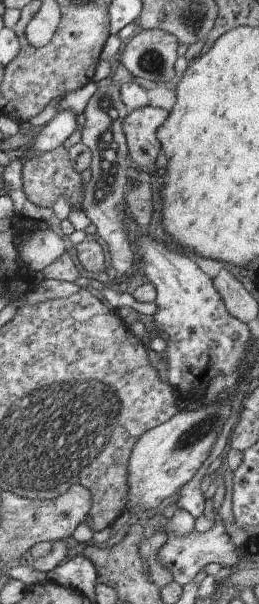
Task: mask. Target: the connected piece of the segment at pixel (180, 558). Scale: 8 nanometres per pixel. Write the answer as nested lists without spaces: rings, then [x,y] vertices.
[[[219,516],[214,517],[214,526],[209,531],[195,530],[182,534],[182,537],[175,533],[169,533],[167,536],[166,543],[158,550],[157,559],[169,571],[172,580],[182,587],[188,582],[192,582],[196,574],[210,563],[221,563],[226,570],[242,565]]]

